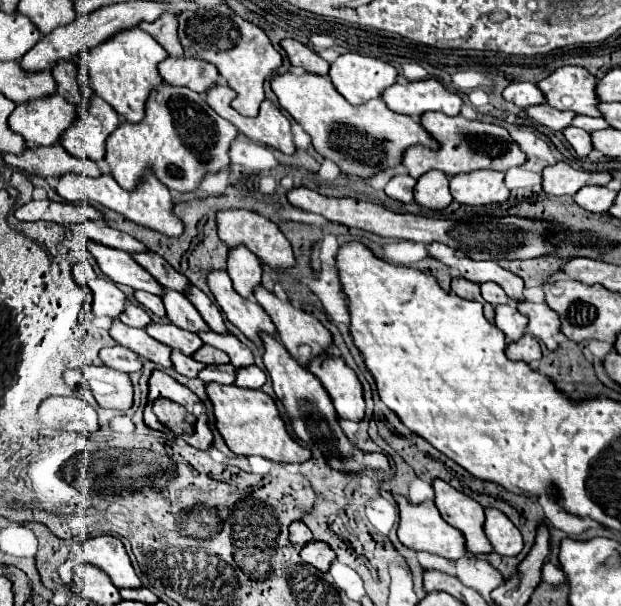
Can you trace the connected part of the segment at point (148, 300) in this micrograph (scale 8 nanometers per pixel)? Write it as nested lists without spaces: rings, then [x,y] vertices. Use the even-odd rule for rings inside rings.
[[[135,291],[135,299],[137,299],[137,303],[141,303],[147,311],[151,311],[151,313],[155,313],[157,317],[165,317],[165,309],[163,309],[163,301],[161,301],[161,297],[153,297],[151,293],[145,293],[145,291]]]

